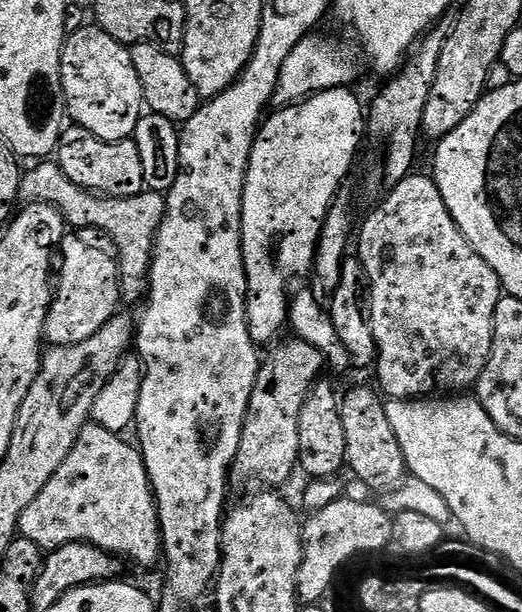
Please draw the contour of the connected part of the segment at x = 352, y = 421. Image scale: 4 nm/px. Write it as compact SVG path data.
M359 385L348 393L344 392L339 406L341 423L345 426L346 468L349 473L351 469L352 475L361 484L376 489L376 494L382 495L398 489L408 476L408 472L401 443L397 443L397 434L393 431L393 423L389 423L389 415L385 415L384 398L372 389Z

